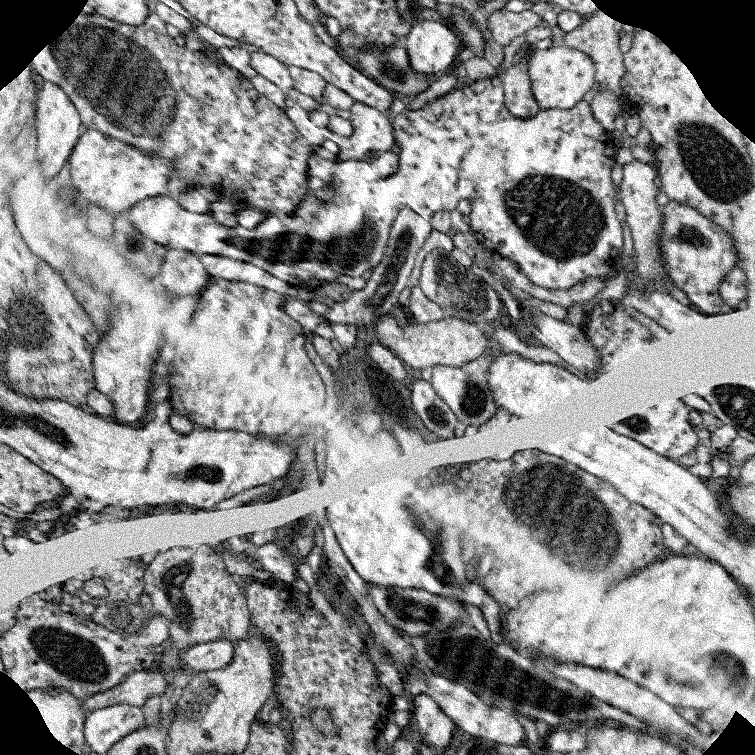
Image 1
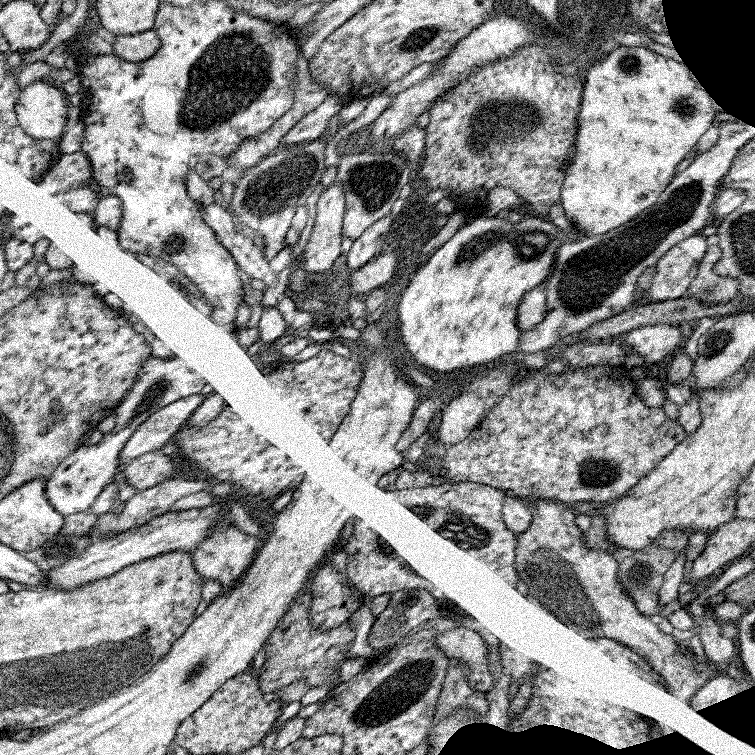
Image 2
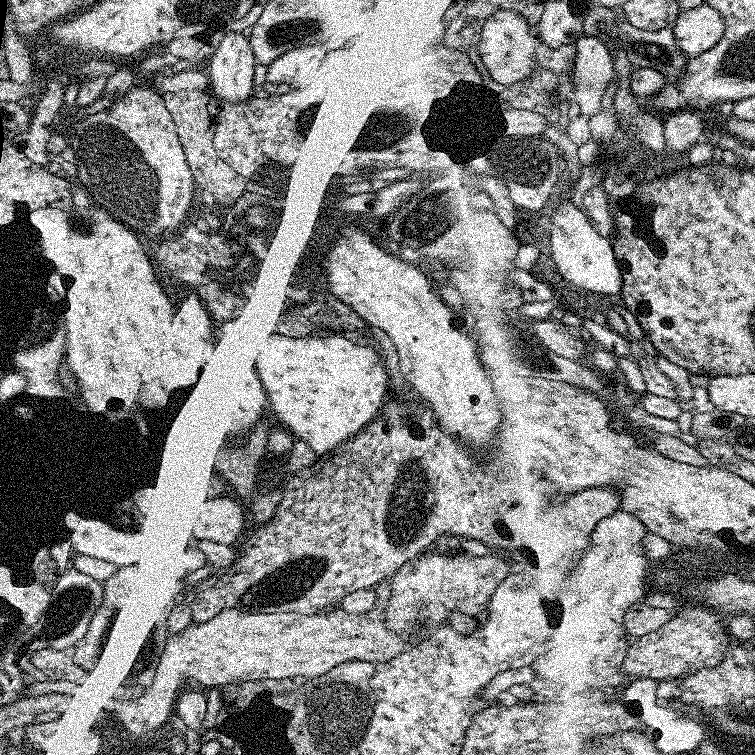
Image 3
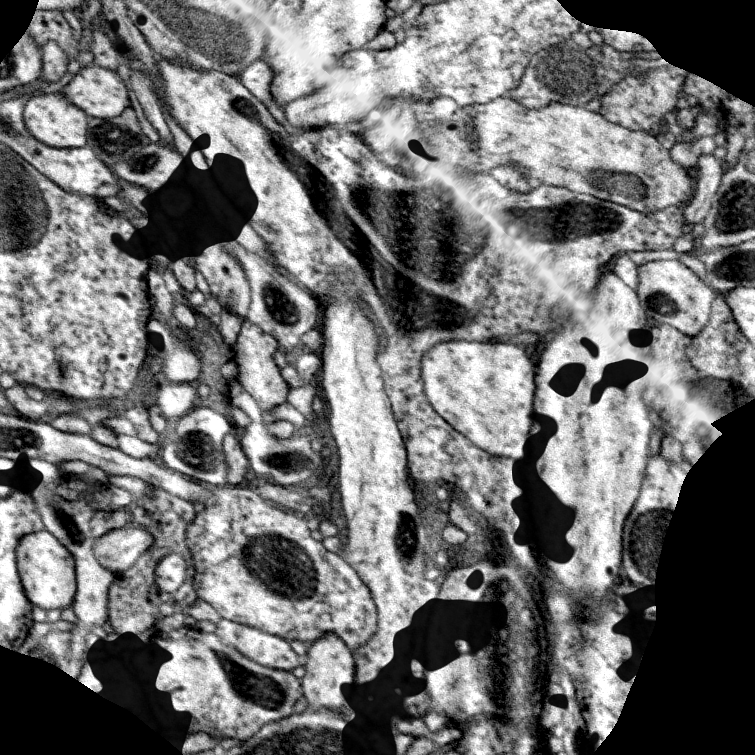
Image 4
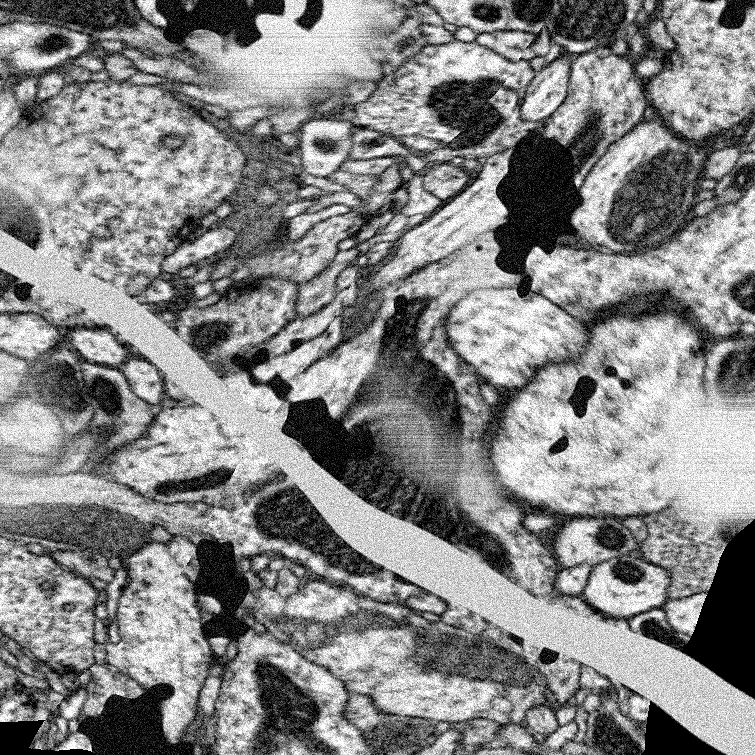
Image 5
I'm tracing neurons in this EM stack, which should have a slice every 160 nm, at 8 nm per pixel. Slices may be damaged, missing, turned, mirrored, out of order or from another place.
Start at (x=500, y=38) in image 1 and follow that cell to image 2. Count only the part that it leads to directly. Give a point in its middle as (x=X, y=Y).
(x=51, y=13)

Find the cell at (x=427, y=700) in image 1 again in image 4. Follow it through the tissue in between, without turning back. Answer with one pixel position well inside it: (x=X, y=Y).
(x=617, y=307)

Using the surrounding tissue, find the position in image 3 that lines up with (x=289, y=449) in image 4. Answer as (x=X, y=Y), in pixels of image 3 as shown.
(x=449, y=221)

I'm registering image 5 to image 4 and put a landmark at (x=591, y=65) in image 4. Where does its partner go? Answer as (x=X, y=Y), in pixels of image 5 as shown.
(x=416, y=754)

